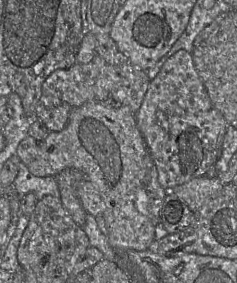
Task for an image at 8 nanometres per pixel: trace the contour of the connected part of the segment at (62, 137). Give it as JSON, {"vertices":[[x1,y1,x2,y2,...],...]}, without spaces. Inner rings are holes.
{"vertices":[[88,101,72,110,62,131,49,132,43,140,27,136,18,145,16,156,38,177,56,177,65,169,82,172,102,197,107,239,115,250,145,251,157,239,154,224,136,206,137,193,146,186,154,162,137,126,136,115,128,107]]}

